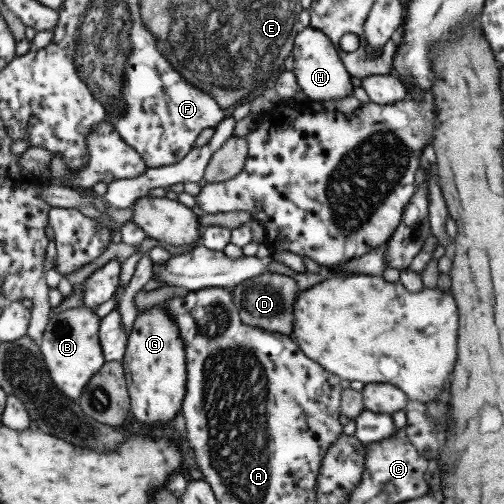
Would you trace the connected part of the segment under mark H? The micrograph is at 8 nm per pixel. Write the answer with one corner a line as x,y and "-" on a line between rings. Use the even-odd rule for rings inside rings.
312,27
299,28
293,43
294,64
293,73
302,92
309,102
328,104
332,100
340,100
354,92
352,76
348,74
336,46
320,29

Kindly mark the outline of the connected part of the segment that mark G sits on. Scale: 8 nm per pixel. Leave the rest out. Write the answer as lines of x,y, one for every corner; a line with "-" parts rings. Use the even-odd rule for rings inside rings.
155,305
138,313
127,336
123,370
131,400
130,414
143,425
154,428
172,424
184,402
187,367
179,328
164,305

